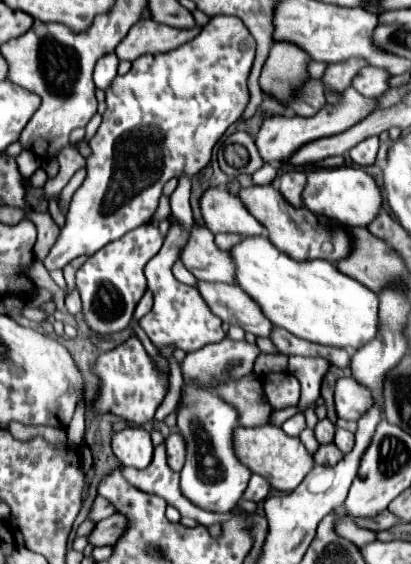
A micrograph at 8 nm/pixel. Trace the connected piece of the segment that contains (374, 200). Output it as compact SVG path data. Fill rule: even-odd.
M336 167L336 169L316 169L308 173L308 183L304 189L304 205L312 213L332 217L344 225L366 227L382 211L382 189L376 185L374 177L356 167Z

